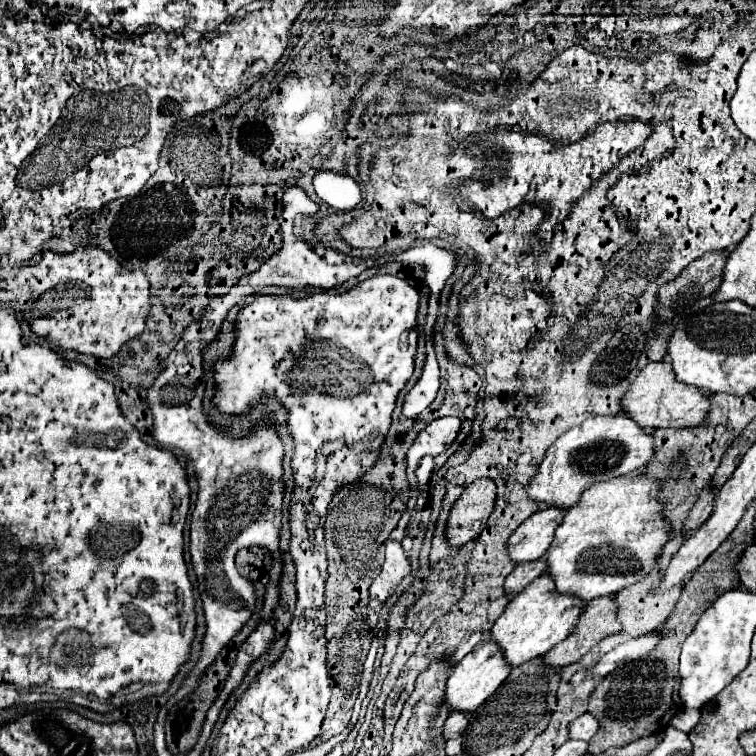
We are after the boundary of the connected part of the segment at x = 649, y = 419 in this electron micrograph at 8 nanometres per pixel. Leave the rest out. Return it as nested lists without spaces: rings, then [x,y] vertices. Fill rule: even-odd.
[[[669,361],[649,363],[639,373],[639,377],[631,383],[631,387],[625,393],[621,405],[623,405],[625,413],[631,415],[645,429],[657,429],[657,427],[673,427],[673,429],[699,427],[707,419],[707,413],[711,411],[709,395],[703,393],[701,389],[693,387],[693,385],[679,383],[675,379],[675,375],[673,375],[673,369],[671,369]]]

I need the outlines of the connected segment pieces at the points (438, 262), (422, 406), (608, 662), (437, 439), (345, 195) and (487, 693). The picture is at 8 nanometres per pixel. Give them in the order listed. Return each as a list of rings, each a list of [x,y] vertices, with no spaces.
[[[421,243],[417,247],[411,247],[397,255],[397,261],[401,263],[419,263],[425,269],[425,283],[431,289],[429,299],[429,311],[437,313],[437,303],[441,297],[441,291],[445,289],[449,277],[453,275],[457,267],[457,253],[447,251],[443,247],[437,247],[435,243]]]
[[[429,341],[427,363],[425,363],[423,375],[417,381],[417,385],[409,391],[409,395],[405,397],[403,415],[415,419],[421,411],[425,411],[433,403],[433,399],[437,397],[437,391],[439,391],[439,365],[437,365],[437,357],[435,357],[435,347]]]
[[[655,629],[643,637],[637,637],[637,639],[631,639],[619,647],[615,647],[613,651],[609,651],[591,671],[593,675],[597,675],[599,679],[603,679],[605,675],[609,675],[611,671],[615,671],[617,667],[629,663],[629,661],[635,661],[643,655],[647,655],[649,651],[653,651],[657,647],[657,643],[661,641],[663,637],[663,631],[661,629]]]
[[[441,417],[441,419],[435,419],[433,423],[429,423],[419,433],[419,437],[413,441],[413,445],[407,451],[409,483],[417,483],[415,469],[421,461],[421,457],[441,455],[443,451],[447,451],[455,443],[459,431],[461,431],[461,419],[459,417]]]
[[[319,171],[313,185],[317,197],[335,211],[351,211],[361,203],[361,187],[349,175]]]
[[[485,639],[453,667],[445,689],[445,703],[457,711],[475,711],[487,697],[491,697],[497,691],[497,687],[509,677],[509,673],[511,667],[509,663],[505,663],[505,657],[501,655],[497,643]]]

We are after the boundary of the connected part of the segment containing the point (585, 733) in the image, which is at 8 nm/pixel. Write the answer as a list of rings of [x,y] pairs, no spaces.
[[[585,713],[585,715],[581,715],[579,719],[575,719],[575,721],[571,723],[569,737],[571,737],[571,739],[585,739],[585,741],[589,741],[597,731],[599,731],[597,719],[593,719],[593,715]]]

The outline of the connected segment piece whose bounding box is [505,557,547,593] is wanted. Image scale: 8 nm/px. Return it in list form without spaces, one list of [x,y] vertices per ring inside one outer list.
[[[535,559],[533,563],[521,563],[517,565],[517,569],[505,579],[505,591],[521,591],[525,585],[529,585],[531,581],[535,581],[537,577],[541,577],[547,571],[547,563],[541,559]]]

